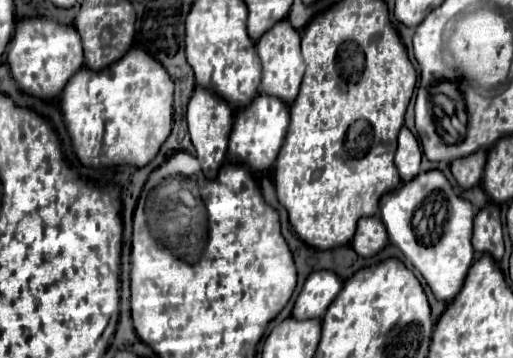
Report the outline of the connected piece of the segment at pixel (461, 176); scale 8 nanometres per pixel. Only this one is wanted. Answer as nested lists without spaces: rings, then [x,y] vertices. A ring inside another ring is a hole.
[[[478,149],[478,151],[474,151],[474,153],[466,155],[466,157],[454,159],[450,163],[450,169],[452,169],[452,175],[458,181],[458,185],[462,189],[470,189],[472,185],[480,183],[484,165],[486,165],[486,151]]]

